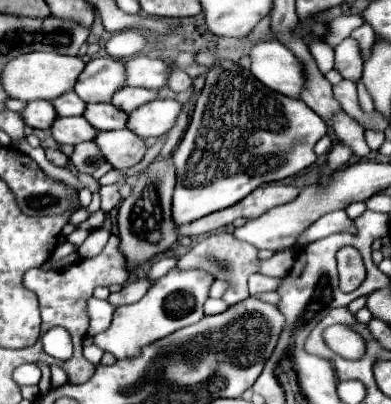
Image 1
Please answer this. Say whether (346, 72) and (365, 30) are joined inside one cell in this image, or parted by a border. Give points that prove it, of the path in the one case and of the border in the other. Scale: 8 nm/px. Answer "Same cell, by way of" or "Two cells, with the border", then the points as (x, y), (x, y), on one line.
Two cells, with the border (350, 36), (351, 38), (354, 38), (356, 41), (358, 41), (363, 58), (365, 58)

